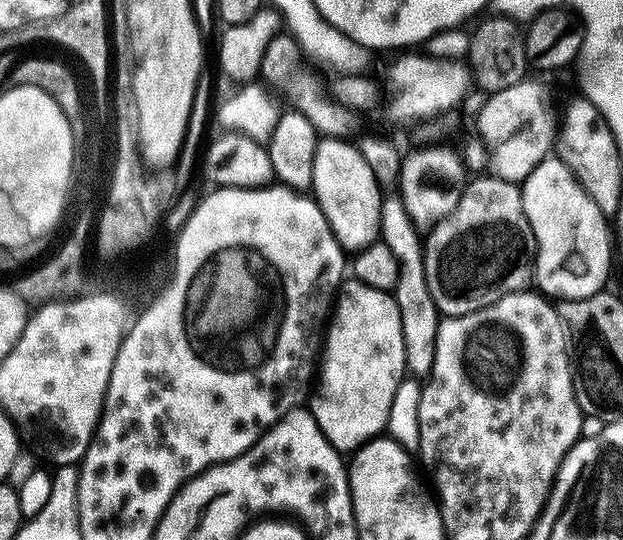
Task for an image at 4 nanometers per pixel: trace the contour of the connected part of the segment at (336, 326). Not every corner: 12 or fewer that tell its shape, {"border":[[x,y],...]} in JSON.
{"border":[[345,280],[310,408],[351,455],[405,377],[389,290]]}

